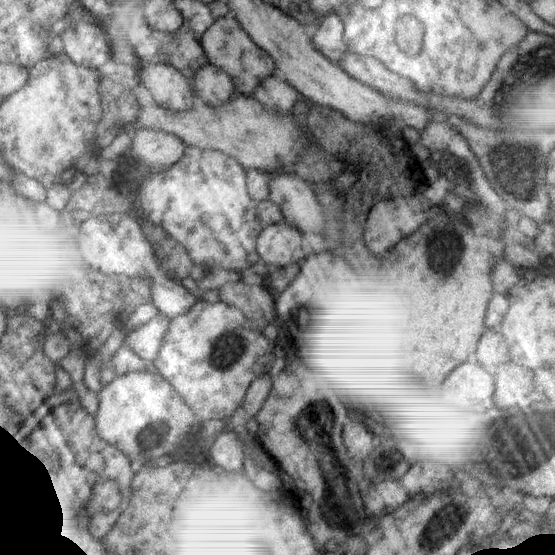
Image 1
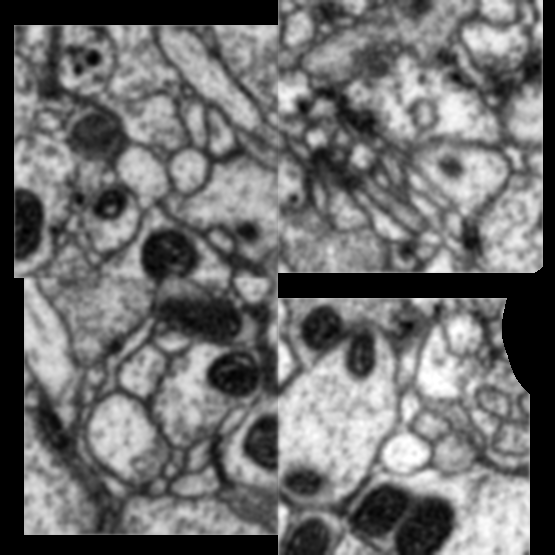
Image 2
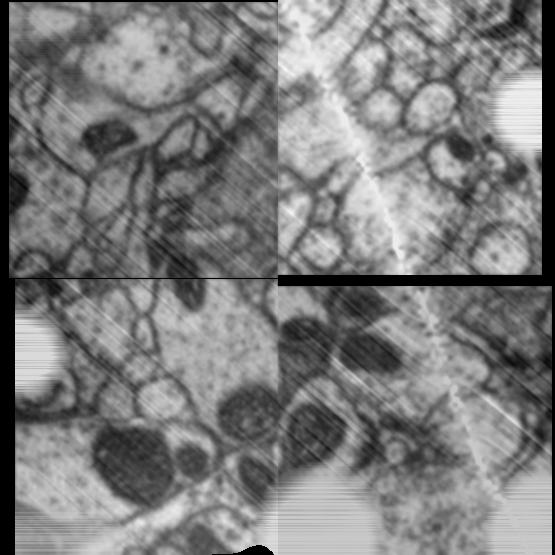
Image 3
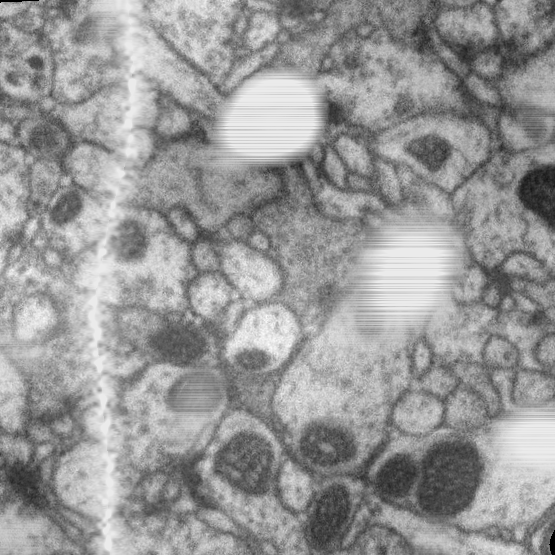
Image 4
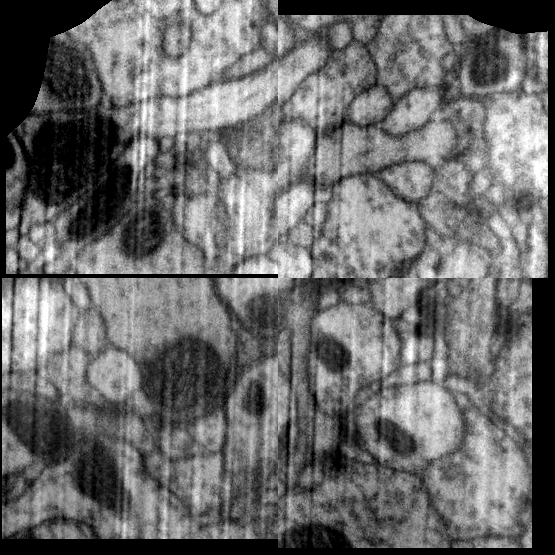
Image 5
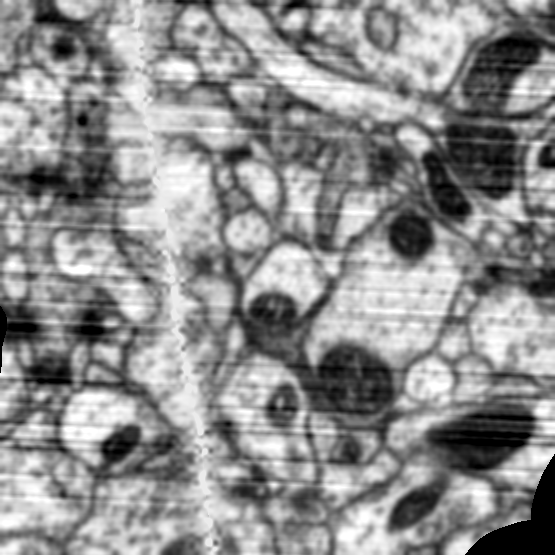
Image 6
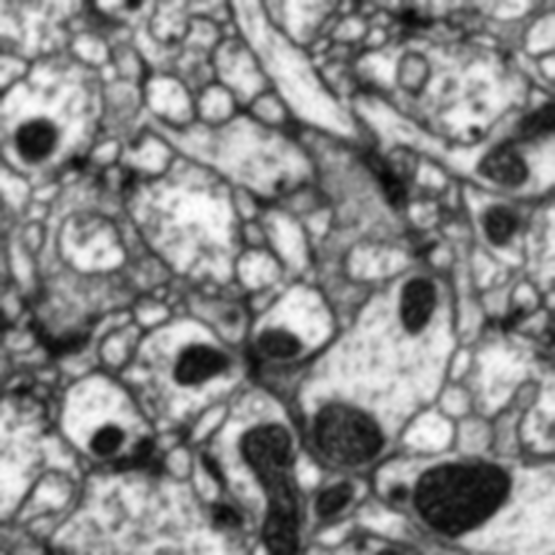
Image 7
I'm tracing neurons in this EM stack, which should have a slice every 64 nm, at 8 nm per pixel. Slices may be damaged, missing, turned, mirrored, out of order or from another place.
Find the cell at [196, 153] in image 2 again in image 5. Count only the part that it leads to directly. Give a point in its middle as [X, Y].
[369, 108]

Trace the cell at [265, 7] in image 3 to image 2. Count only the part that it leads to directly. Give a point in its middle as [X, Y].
[300, 27]

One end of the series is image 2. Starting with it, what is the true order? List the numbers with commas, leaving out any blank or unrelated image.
2, 4, 3, 7, 1, 6, 5

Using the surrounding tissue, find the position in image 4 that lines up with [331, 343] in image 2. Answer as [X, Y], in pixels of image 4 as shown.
[338, 310]

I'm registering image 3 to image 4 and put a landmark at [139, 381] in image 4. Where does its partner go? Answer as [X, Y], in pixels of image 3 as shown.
[413, 332]

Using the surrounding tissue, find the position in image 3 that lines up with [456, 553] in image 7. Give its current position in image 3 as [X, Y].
[131, 518]

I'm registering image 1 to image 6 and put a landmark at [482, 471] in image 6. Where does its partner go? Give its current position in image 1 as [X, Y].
[519, 477]

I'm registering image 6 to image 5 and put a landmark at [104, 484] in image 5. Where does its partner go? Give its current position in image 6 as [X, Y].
[429, 490]

